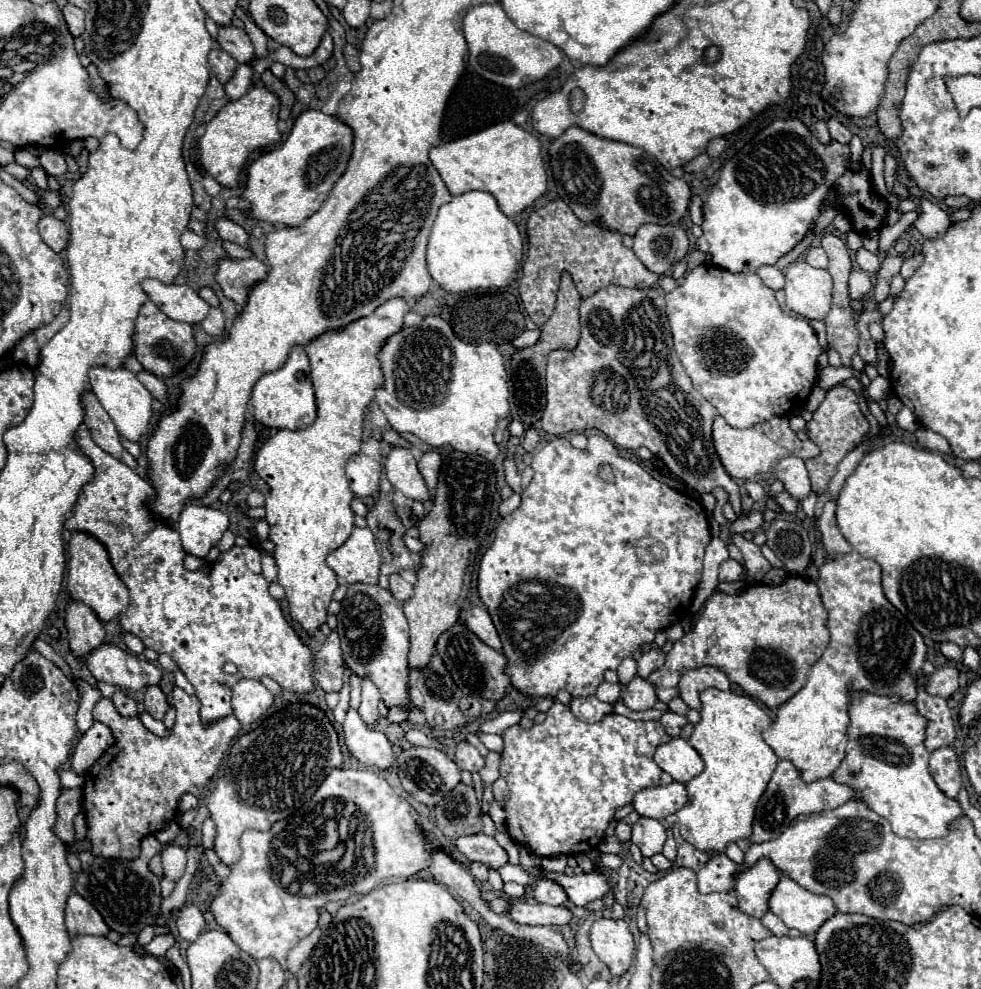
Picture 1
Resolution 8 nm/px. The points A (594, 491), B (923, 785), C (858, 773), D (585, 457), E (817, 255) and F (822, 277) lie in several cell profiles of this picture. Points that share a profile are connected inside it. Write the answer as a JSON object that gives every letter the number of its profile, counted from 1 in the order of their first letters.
{"A":1,"B":2,"C":2,"D":1,"E":3,"F":4}

